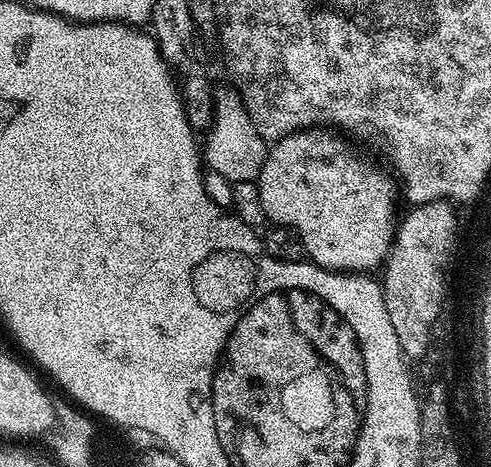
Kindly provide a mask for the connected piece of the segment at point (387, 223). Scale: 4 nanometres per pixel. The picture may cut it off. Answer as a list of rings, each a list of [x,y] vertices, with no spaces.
[[[307,128],[305,132],[293,132],[291,136],[285,136],[282,140],[273,141],[266,153],[266,161],[260,170],[256,187],[258,187],[258,200],[262,203],[262,212],[271,221],[271,225],[279,228],[291,228],[300,238],[307,257],[321,268],[327,268],[333,272],[352,272],[355,274],[370,274],[383,267],[386,255],[390,252],[390,246],[394,243],[396,231],[396,215],[394,216],[394,192],[396,196],[396,180],[385,167],[377,168],[370,160],[357,156],[342,140],[341,135],[325,128]]]

